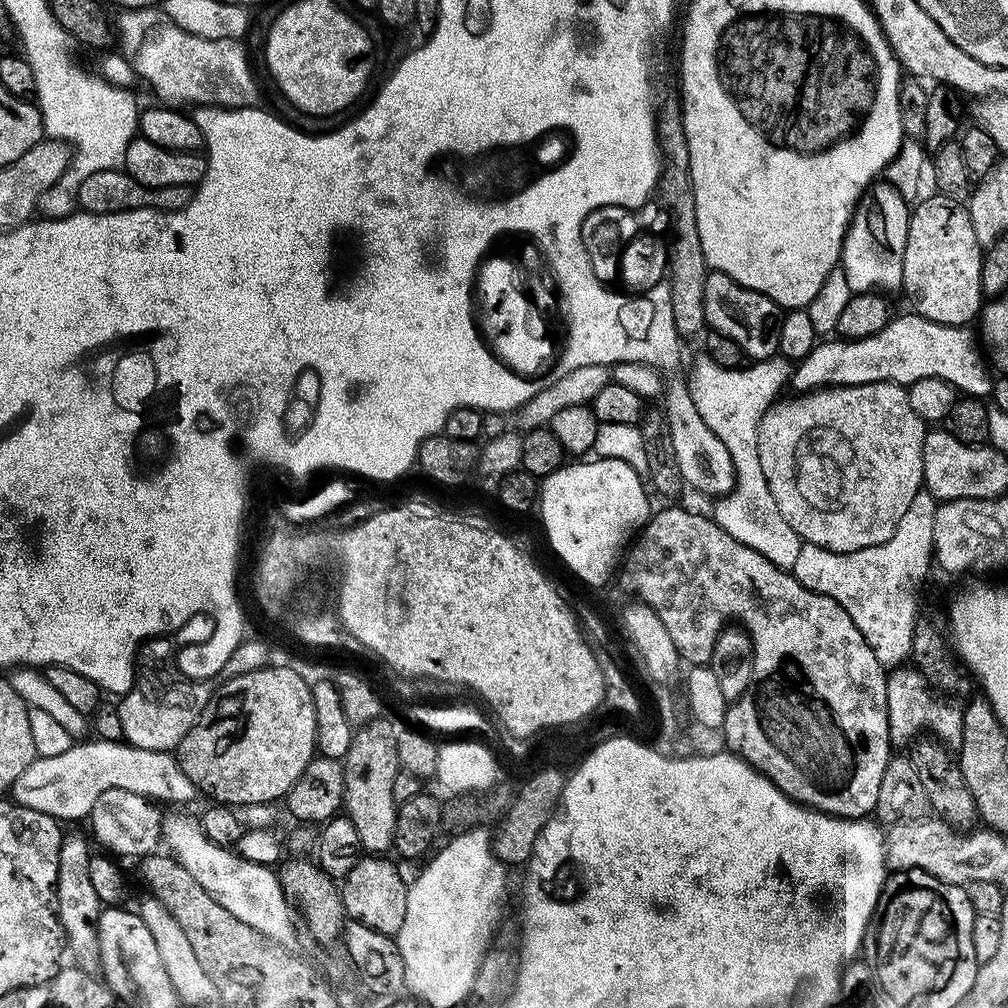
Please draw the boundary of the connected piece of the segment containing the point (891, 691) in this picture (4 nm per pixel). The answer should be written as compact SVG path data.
M913 666L895 667L887 673L887 677L886 714L888 715L888 739L893 745L911 745L921 735L919 732L923 730L925 724L933 732L931 735L947 749L958 750L962 746L962 718L964 717L964 709L959 703L957 705L951 704L953 702L951 699L937 694L934 688L928 684L922 672Z

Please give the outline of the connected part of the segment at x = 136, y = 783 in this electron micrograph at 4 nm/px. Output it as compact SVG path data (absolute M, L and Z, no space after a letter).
M88 738L73 743L70 750L55 758L37 758L13 782L10 796L13 801L30 810L50 814L61 822L91 817L98 794L106 790L130 790L139 796L146 796L153 802L170 800L174 806L188 806L198 796L194 782L182 774L180 763L172 752L142 750L132 744L118 740Z

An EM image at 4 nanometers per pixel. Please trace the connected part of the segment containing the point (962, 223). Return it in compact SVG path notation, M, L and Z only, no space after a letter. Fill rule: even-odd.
M931 195L924 196L908 217L902 292L908 295L914 312L931 322L968 326L982 311L982 249L974 238L967 207L948 196Z

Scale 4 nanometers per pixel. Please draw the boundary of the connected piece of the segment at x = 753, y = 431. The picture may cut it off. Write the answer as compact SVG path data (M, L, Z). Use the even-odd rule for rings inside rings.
M705 354L699 356L690 372L688 391L706 426L726 446L734 462L736 478L732 491L713 503L714 511L711 511L710 516L734 540L756 550L780 569L793 571L803 540L778 510L769 483L766 482L762 462L759 461L757 446L758 426L781 395L780 390L787 387L794 369L793 361L777 354L769 361L726 368Z

